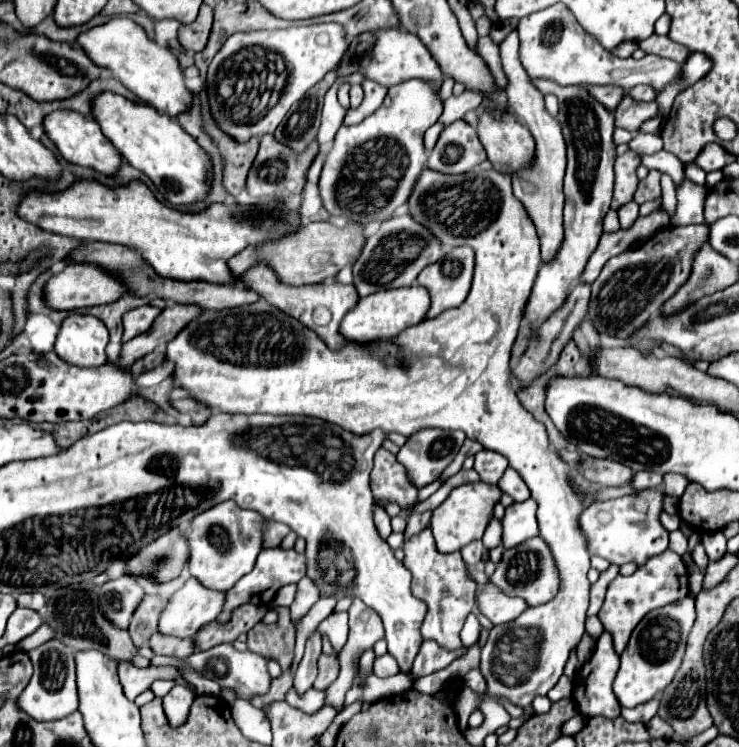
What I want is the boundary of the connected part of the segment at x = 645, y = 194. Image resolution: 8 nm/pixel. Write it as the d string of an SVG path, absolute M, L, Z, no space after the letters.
M650 169L648 177L638 183L638 189L634 193L634 201L638 205L642 205L644 201L652 201L652 199L660 197L660 175L662 175L660 171Z

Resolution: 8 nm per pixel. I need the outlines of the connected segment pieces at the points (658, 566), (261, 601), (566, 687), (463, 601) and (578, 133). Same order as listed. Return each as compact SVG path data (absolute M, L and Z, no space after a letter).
M666 549L664 553L650 557L642 567L636 569L636 573L624 577L618 575L606 591L606 599L602 609L598 611L598 619L602 621L604 629L608 633L612 633L614 639L614 649L618 653L622 653L628 645L628 639L634 631L634 627L640 623L640 619L652 611L654 607L662 607L666 603L674 603L682 597L688 595L688 569L682 561L682 557L670 549Z
M268 547L268 549L262 549L262 553L258 555L256 559L256 565L254 569L242 577L242 581L238 581L238 585L234 585L228 593L226 593L226 605L224 605L224 611L220 613L220 621L228 621L230 617L230 611L242 603L256 603L256 605L268 605L276 591L280 587L284 587L286 583L298 583L304 575L306 575L306 561L304 561L304 555L296 553L294 549L280 549L280 547Z
M562 675L558 679L558 683L552 687L552 691L548 693L548 697L550 697L550 701L558 701L558 699L568 697L570 693L572 693L572 681L566 675Z
M426 527L416 537L404 543L404 565L412 571L412 593L414 597L426 601L428 613L422 623L422 637L426 641L436 641L440 647L448 651L456 651L462 647L460 629L464 625L466 615L474 609L476 603L476 583L466 573L466 563L460 553L440 553L434 545L434 537L430 527Z
M536 79L534 85L540 91L554 93L560 103L558 123L562 127L566 145L568 145L568 169L564 177L564 241L556 253L556 257L540 267L528 303L524 307L524 319L528 321L530 329L536 331L550 315L564 307L570 291L580 281L580 275L586 269L586 263L594 249L598 247L602 235L602 221L606 211L610 209L612 199L612 185L614 185L614 157L616 145L612 141L614 131L614 117L598 105L592 97L586 97L582 87L562 87L548 79Z

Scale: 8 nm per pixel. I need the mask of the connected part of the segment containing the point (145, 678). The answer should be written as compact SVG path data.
M124 661L120 663L118 669L120 675L120 683L124 687L124 693L130 701L134 701L142 691L146 691L156 679L178 679L180 677L180 669L176 667L156 667L156 669L140 669L134 667L132 663Z

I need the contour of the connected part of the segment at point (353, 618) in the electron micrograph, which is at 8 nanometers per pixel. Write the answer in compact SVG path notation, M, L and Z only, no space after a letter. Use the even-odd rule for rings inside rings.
M354 599L348 615L350 615L350 635L338 655L340 675L326 689L326 703L334 703L334 707L338 711L342 711L344 695L352 687L352 681L356 675L356 661L360 661L362 651L372 649L376 641L384 639L384 625L382 625L378 613L374 609L370 609L368 605Z

